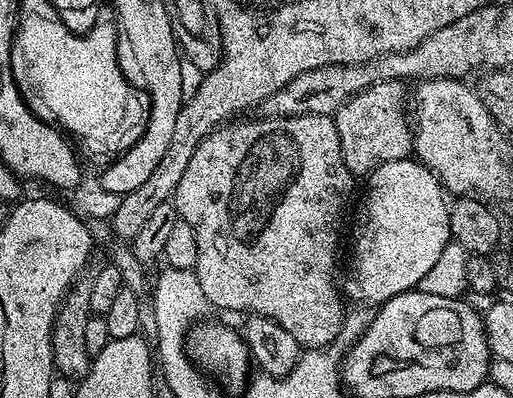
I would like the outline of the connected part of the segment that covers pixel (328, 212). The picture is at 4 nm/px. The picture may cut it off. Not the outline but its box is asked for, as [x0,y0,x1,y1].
[173,115,353,348]

